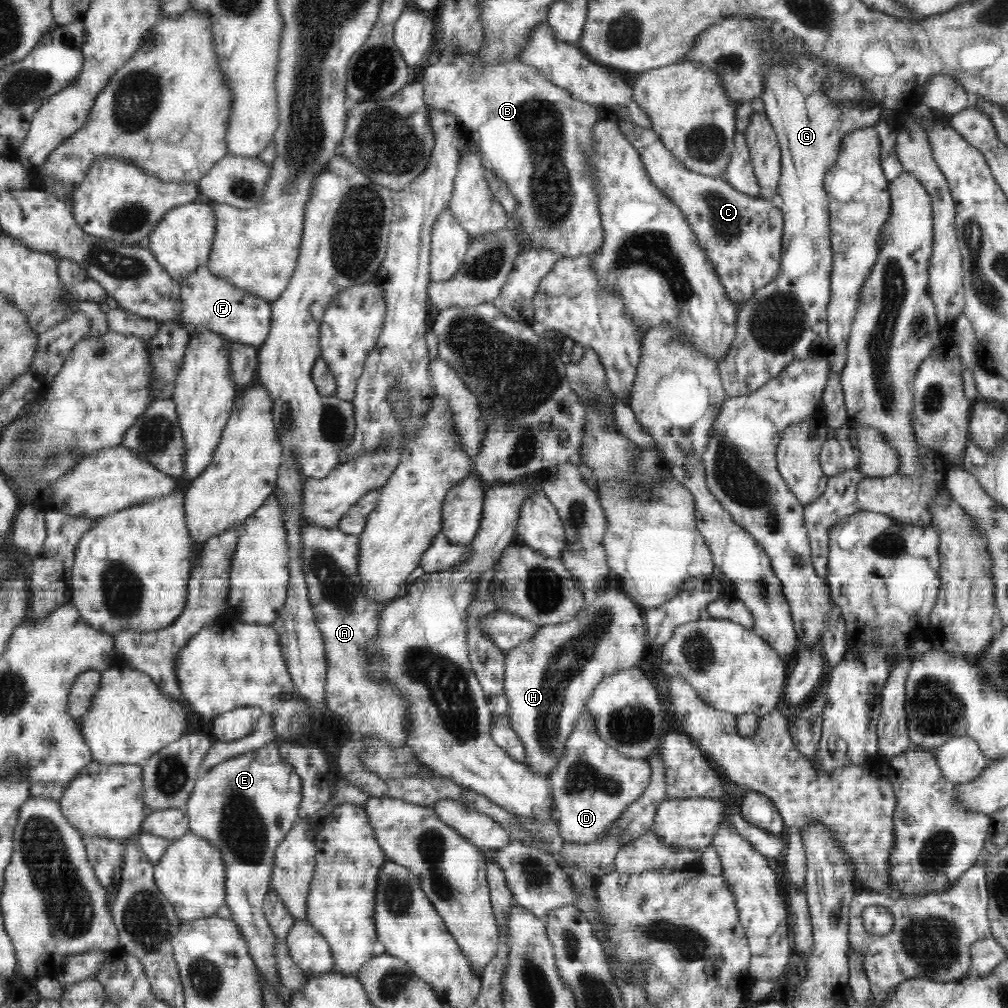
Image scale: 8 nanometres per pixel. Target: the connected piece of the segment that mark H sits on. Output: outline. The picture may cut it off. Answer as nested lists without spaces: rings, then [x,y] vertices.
[[[610,571],[606,576],[604,590],[598,592],[591,601],[570,622],[559,625],[542,625],[532,638],[522,641],[505,653],[504,690],[508,701],[506,716],[525,748],[523,762],[538,776],[549,777],[562,758],[566,740],[591,692],[604,679],[619,671],[630,669],[640,663],[646,646],[644,609],[622,589],[618,576]]]

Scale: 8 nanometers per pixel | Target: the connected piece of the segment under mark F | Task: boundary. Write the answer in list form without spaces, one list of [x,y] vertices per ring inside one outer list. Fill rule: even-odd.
[[[206,264],[196,268],[194,274],[190,274],[182,284],[180,284],[180,301],[182,301],[182,322],[190,324],[194,330],[204,332],[211,330],[223,334],[229,340],[248,346],[260,346],[269,335],[271,327],[271,308],[270,301],[262,300],[259,296],[248,294],[241,288],[235,288],[227,280],[219,276],[213,276]]]

